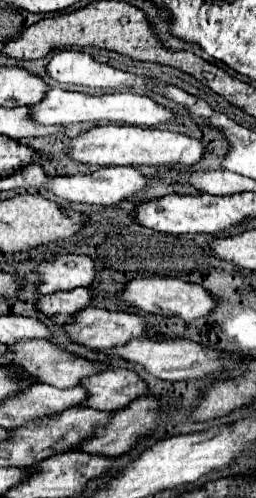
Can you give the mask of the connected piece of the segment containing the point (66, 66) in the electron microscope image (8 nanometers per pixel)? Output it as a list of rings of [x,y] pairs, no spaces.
[[[66,49],[52,57],[48,73],[60,83],[106,87],[106,63],[94,61],[86,51]]]

